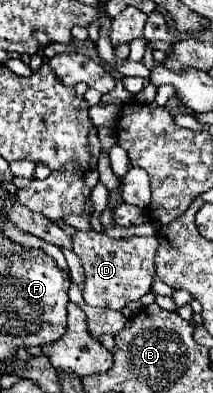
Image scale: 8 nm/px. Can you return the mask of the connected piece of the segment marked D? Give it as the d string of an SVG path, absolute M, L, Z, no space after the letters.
M78 232L74 238L74 254L78 254L84 272L86 272L86 286L84 286L84 300L94 307L104 307L122 310L126 304L140 300L146 292L150 292L154 272L154 256L158 252L158 238L124 238L116 240L108 234L92 232Z

